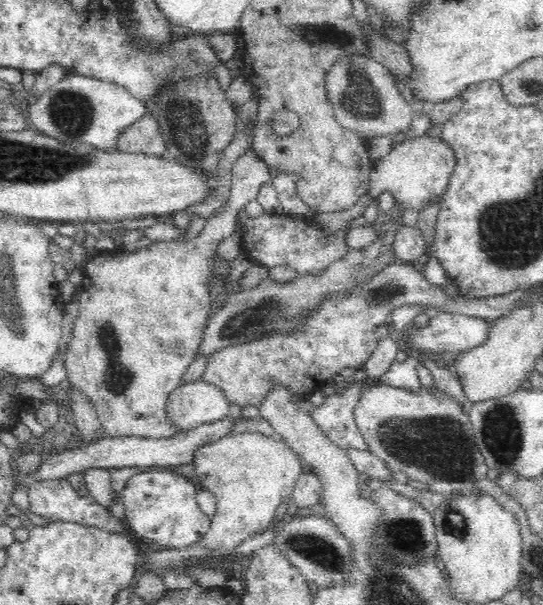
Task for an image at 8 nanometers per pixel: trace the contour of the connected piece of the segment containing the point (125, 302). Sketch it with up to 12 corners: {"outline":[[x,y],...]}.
{"outline":[[249,151],[190,241],[96,253],[64,364],[107,437],[169,438]]}

